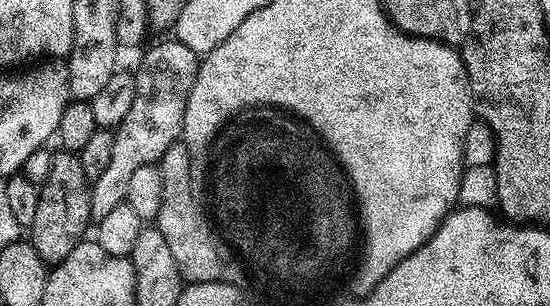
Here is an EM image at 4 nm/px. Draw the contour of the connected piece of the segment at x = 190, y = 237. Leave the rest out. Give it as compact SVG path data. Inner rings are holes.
M175 144L164 152L162 159L156 164L160 172L160 180L164 183L164 192L160 199L160 212L156 219L156 229L168 243L172 256L176 260L176 268L180 268L183 279L187 283L215 282L222 273L210 237L203 221L203 213L196 205L190 186L189 152L184 144Z

